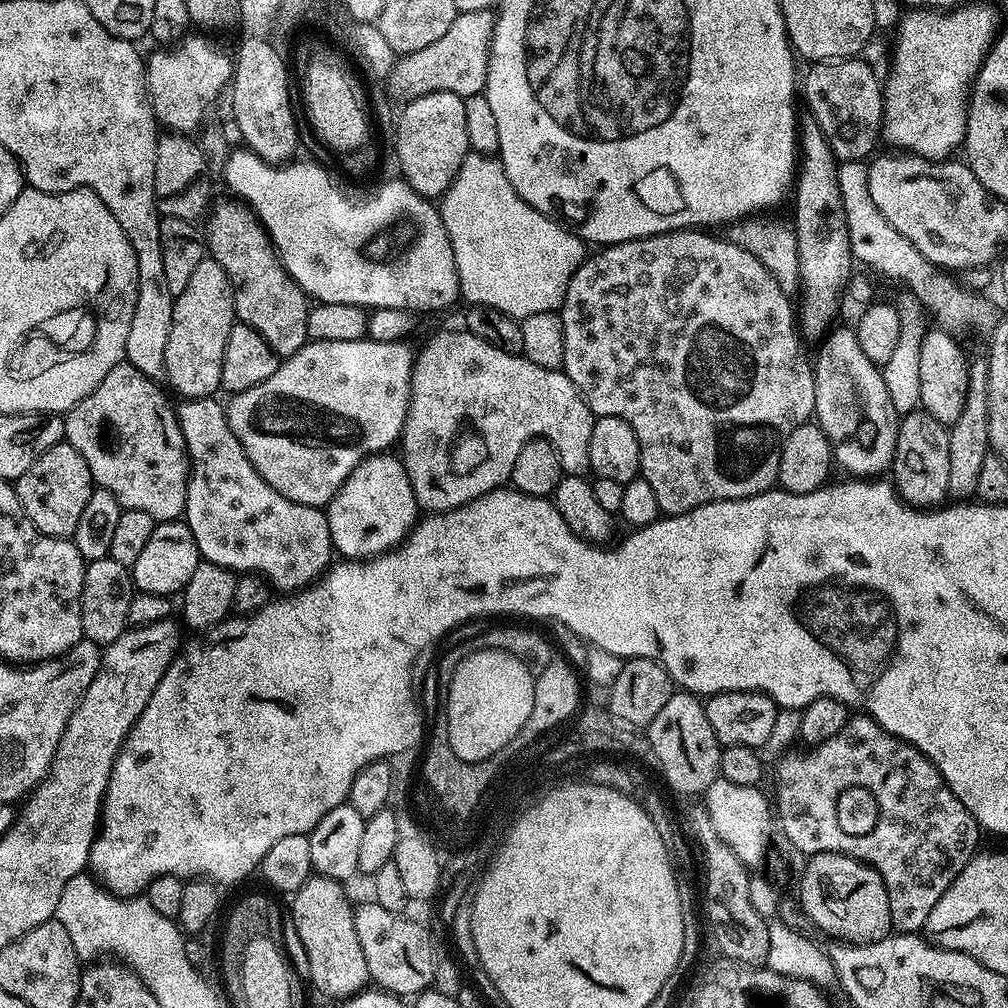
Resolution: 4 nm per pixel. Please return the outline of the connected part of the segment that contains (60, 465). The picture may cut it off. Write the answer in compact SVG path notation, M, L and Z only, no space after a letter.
M61 442L42 453L30 470L15 480L14 487L26 518L30 518L42 534L71 538L78 526L78 517L90 498L94 481L90 466L86 466L86 458L82 458L74 446Z

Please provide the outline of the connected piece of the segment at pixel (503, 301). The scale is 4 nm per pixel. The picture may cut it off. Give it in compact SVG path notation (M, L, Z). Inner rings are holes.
M469 151L443 196L439 197L438 207L440 222L446 226L446 234L450 238L452 260L458 270L460 296L465 305L485 304L494 310L502 310L502 314L518 321L525 320L530 314L546 314L563 306L570 278L576 273L576 267L586 259L585 241L527 204L518 190L514 190L510 178L506 178L506 170L496 156Z

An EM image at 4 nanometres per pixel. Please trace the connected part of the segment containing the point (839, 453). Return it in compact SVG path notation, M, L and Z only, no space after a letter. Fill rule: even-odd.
M855 327L834 328L827 333L820 357L814 360L814 420L827 434L835 463L848 471L845 473L880 474L891 465L896 449L898 414L890 402L881 369L866 358L866 350L858 344Z

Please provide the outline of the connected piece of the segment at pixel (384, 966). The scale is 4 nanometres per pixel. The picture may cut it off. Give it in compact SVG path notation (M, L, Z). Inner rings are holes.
M369 902L355 909L354 930L358 930L358 942L362 942L362 954L366 954L369 981L394 996L412 998L433 987L438 954L432 949L431 934L418 921L404 915Z

